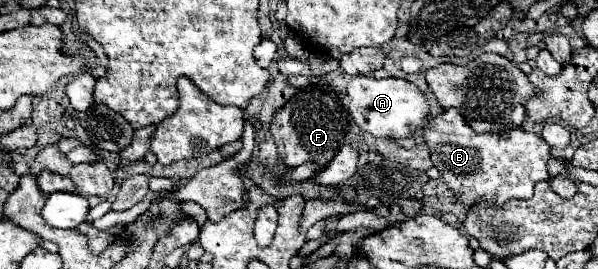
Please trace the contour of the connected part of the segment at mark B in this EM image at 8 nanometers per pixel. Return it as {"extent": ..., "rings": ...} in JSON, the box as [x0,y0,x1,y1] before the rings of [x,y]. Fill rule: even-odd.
{"extent":[425,108,549,210],"rings":[[[449,108],[425,126],[425,142],[431,150],[433,166],[441,172],[441,178],[457,198],[457,204],[465,210],[479,202],[501,206],[513,198],[529,200],[533,196],[533,186],[549,178],[549,144],[535,132],[523,128],[513,128],[511,136],[475,134],[463,116]]]}

